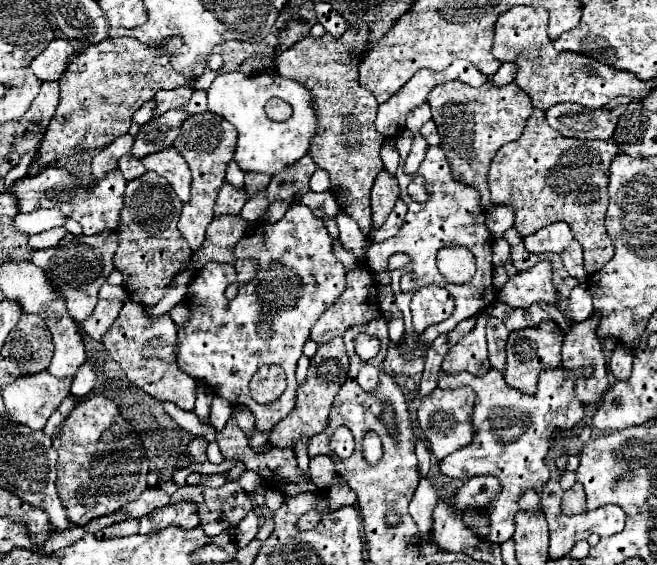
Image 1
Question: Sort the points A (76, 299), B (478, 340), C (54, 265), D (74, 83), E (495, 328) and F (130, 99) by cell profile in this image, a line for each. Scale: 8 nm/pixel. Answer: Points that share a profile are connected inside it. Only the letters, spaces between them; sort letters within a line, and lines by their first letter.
A C
B
D F
E

